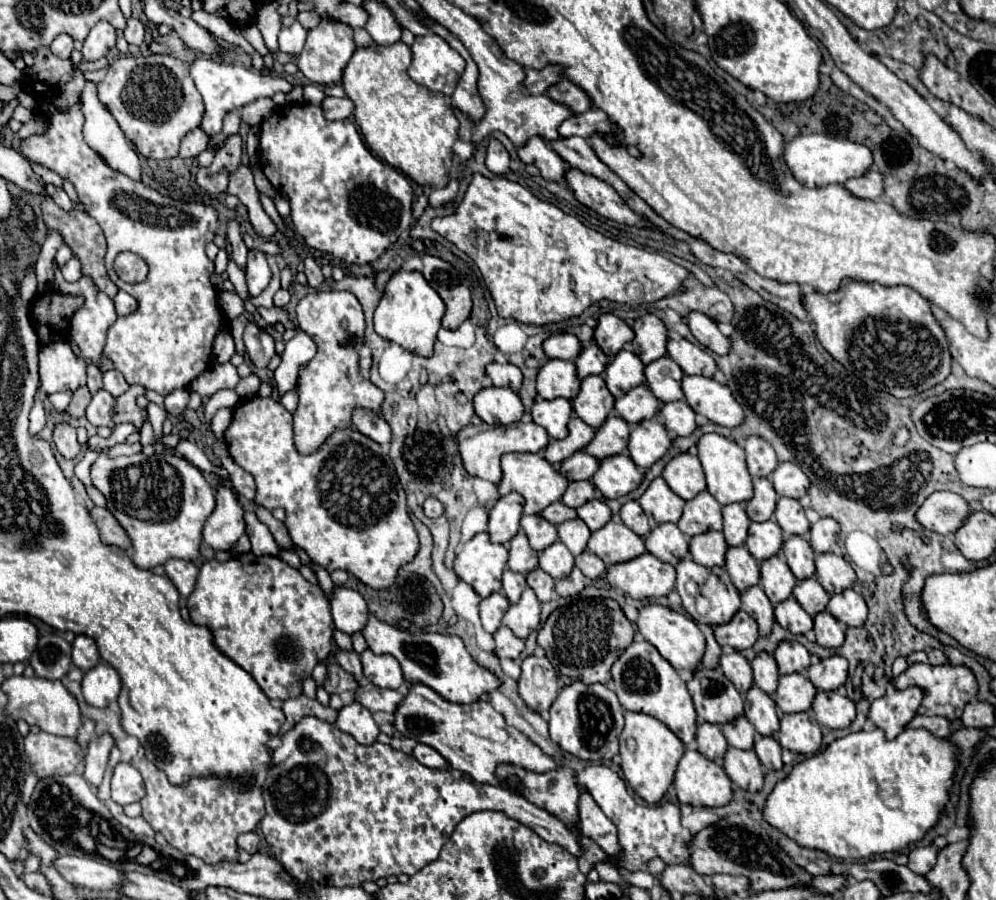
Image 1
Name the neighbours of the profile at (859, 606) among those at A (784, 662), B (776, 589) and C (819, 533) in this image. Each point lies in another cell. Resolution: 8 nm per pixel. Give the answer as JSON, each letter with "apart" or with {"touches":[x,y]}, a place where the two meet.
{"A":"apart","B":"apart","C":"apart"}

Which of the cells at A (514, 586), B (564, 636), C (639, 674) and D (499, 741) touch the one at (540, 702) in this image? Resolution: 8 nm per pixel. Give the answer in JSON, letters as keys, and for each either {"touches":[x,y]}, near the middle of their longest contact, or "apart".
{"A":"apart","B":{"touches":[550,662]},"C":"apart","D":"apart"}

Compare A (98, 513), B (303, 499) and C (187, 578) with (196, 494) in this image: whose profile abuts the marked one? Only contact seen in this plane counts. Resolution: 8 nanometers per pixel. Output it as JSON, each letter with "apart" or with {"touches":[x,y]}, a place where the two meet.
{"A":{"touches":[120,526]},"B":"apart","C":{"touches":[177,558]}}

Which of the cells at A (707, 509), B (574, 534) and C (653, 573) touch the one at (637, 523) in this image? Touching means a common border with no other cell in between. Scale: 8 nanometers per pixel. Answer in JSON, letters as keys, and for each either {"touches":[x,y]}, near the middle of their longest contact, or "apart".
{"A":"apart","B":"apart","C":"apart"}

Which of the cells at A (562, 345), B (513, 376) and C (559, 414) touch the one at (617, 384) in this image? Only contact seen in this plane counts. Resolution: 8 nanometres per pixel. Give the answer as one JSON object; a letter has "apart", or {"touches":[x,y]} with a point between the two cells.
{"A":"apart","B":"apart","C":"apart"}

